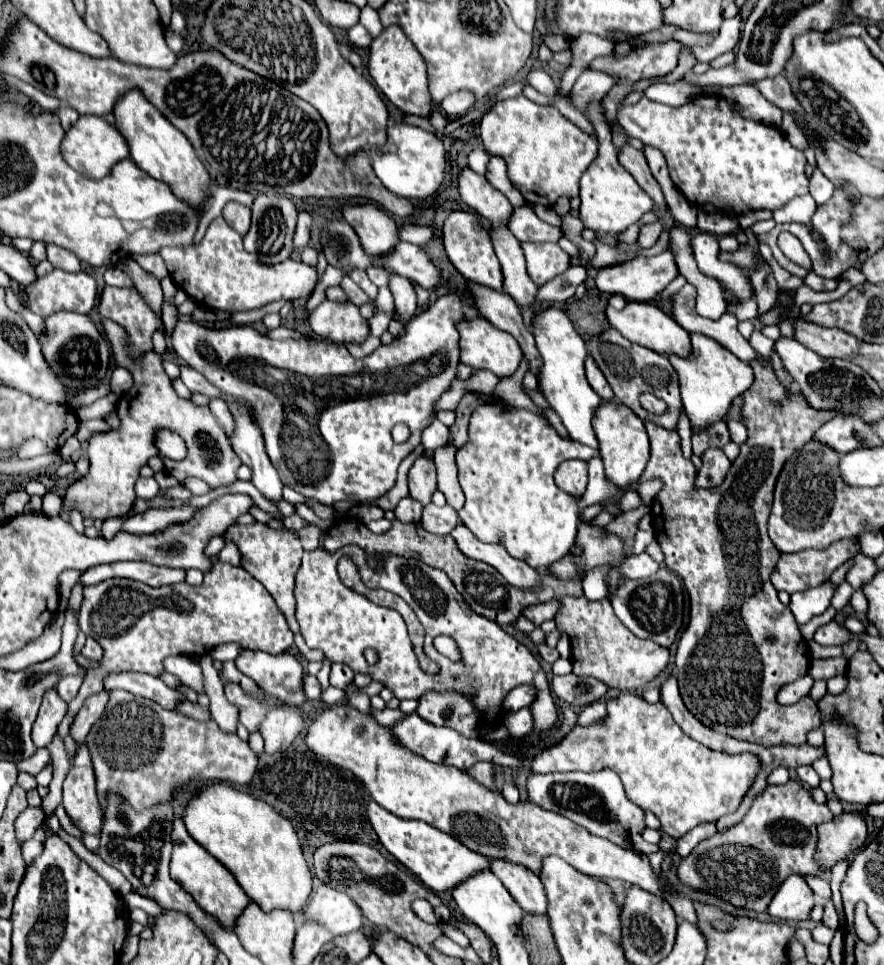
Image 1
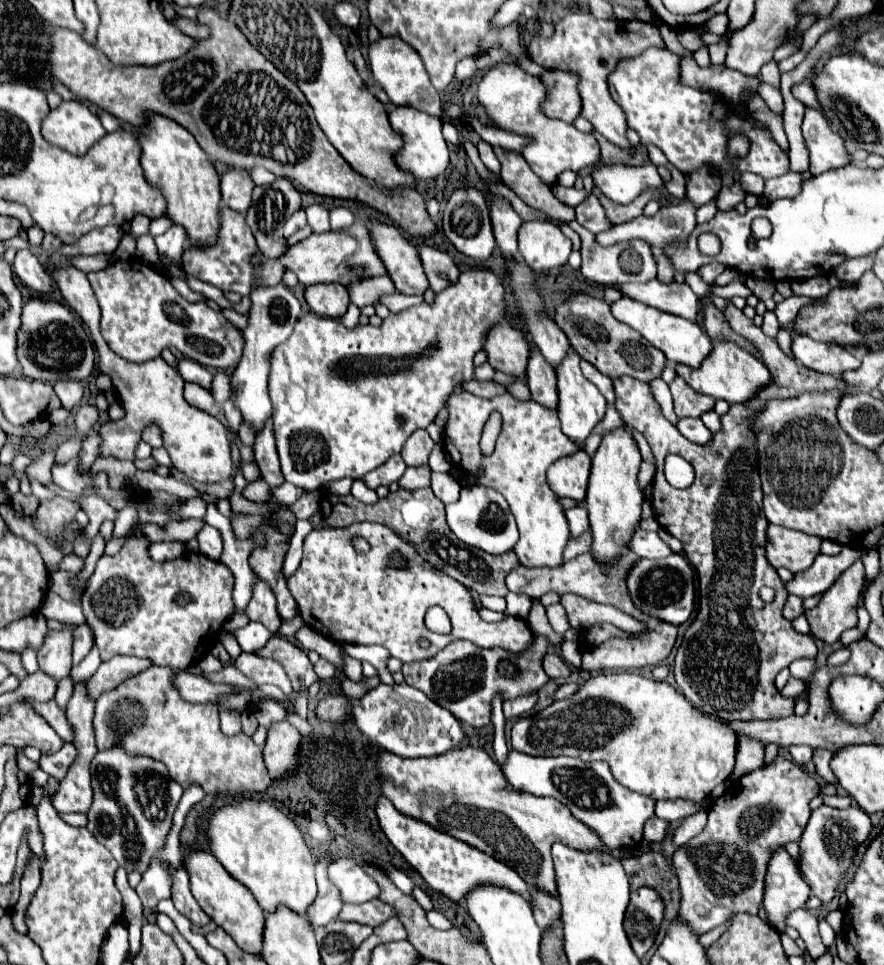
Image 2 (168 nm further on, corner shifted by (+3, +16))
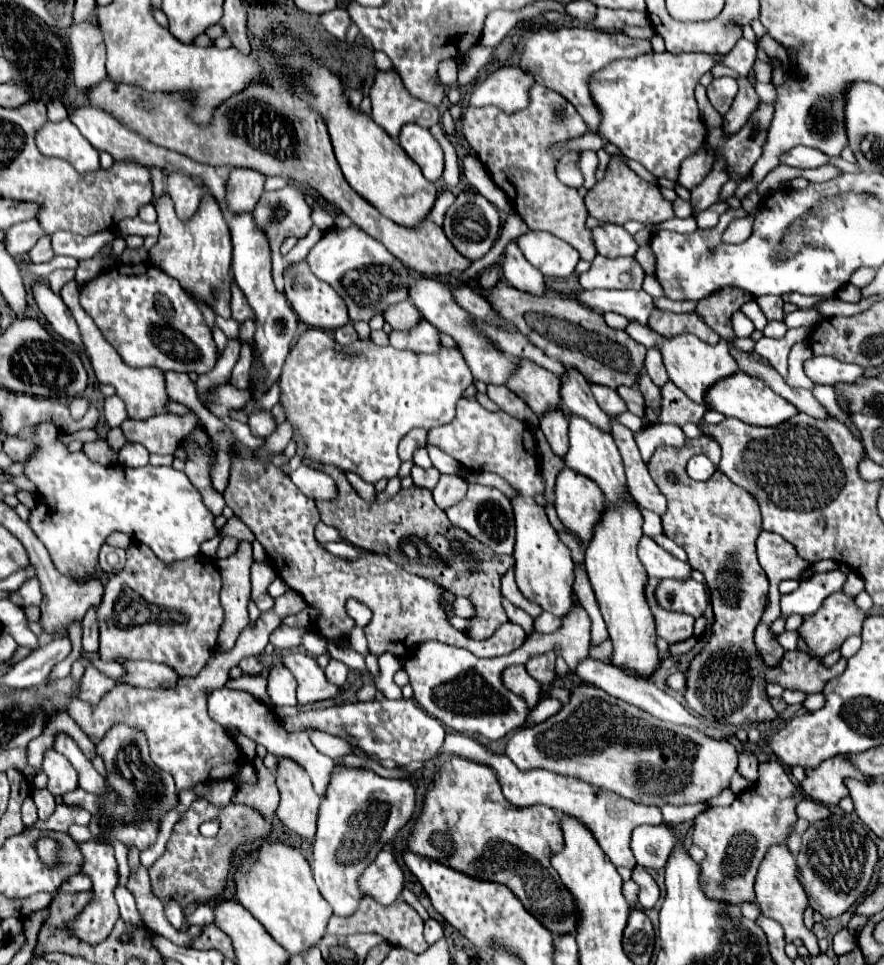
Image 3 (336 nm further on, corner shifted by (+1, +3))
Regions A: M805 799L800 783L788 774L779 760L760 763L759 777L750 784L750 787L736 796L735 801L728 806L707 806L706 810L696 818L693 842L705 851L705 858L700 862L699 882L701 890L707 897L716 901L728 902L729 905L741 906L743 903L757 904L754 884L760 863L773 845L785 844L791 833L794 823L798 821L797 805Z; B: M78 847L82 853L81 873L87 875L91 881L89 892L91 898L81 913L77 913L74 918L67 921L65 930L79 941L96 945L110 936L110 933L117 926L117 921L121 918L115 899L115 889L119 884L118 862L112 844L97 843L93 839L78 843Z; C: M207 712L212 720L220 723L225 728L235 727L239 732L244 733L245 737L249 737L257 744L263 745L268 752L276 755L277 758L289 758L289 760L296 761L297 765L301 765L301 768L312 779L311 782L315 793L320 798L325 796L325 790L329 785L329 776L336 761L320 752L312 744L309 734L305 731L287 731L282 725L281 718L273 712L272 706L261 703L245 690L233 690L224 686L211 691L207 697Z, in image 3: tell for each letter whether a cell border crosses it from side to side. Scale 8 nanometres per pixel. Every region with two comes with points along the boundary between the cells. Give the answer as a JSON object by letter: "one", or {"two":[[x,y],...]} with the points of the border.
{"A":"one","B":"one","C":"one"}

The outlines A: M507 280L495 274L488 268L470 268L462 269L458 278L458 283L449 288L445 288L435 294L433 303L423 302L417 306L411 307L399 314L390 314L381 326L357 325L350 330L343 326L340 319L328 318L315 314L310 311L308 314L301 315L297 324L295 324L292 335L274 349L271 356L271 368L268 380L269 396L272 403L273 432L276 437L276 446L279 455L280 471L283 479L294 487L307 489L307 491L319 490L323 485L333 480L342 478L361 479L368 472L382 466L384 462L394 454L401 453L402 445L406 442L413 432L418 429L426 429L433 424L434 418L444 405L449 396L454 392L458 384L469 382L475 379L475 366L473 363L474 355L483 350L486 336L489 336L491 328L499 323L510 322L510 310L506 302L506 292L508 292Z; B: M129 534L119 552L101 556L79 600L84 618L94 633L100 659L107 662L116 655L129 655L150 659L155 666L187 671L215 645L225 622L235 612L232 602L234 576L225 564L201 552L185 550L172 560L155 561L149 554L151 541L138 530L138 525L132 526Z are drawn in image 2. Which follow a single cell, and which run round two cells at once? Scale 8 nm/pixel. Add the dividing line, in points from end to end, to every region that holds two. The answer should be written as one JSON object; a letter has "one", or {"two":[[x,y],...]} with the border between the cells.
{"A":"one","B":"one"}

